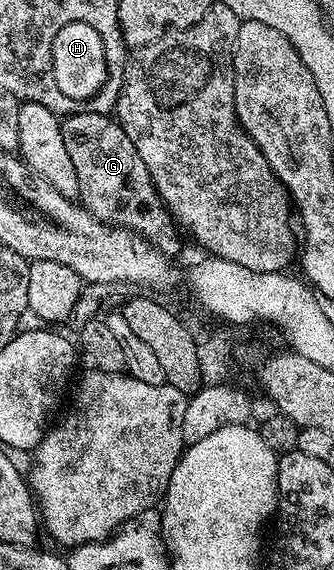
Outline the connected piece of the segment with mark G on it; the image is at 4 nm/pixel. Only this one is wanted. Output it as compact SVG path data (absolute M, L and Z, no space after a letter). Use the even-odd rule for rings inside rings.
M91 112L66 114L61 118L61 131L79 176L80 205L101 222L134 230L162 254L173 256L177 250L178 227L169 207L153 187L147 164L143 164L143 156L135 152L135 144L131 144L116 117Z

